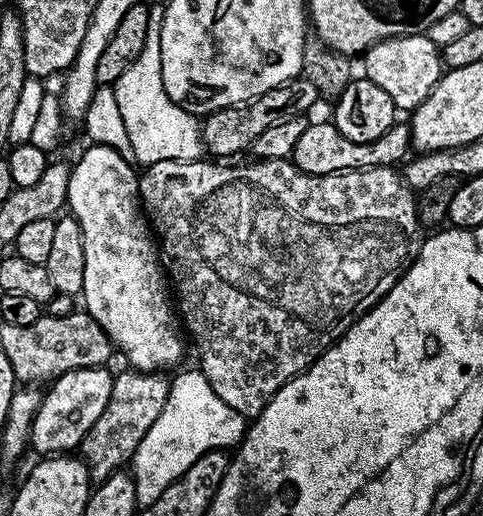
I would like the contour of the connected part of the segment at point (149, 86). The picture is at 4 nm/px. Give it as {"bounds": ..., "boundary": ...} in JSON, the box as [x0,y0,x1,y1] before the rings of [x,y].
{"bounds":[112,18,204,166],"boundary":[[[151,18],[140,58],[136,58],[136,62],[132,62],[132,66],[128,66],[112,85],[120,115],[124,118],[124,130],[128,130],[128,142],[132,142],[134,160],[142,166],[165,160],[197,160],[204,152],[199,117],[172,102],[164,90],[160,62],[161,29],[161,19]]]}

